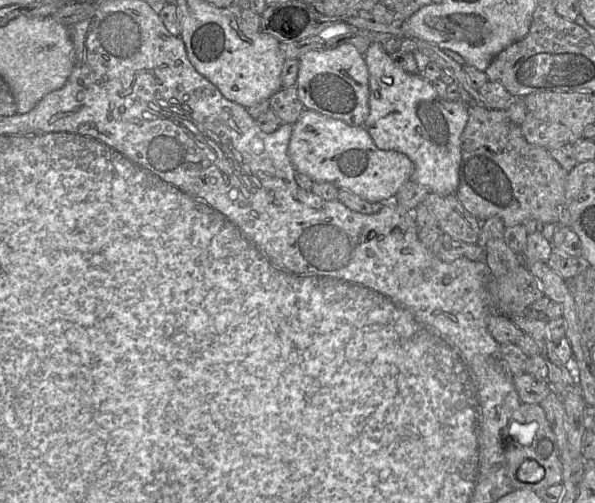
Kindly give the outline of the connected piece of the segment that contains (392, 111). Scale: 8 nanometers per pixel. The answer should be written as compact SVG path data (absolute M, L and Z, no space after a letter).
M373 42L363 55L369 72L369 115L364 128L381 150L394 150L406 155L413 163L411 180L425 186L430 192L454 195L458 187L461 163L461 135L468 121L468 105L461 100L441 99L430 82L419 74L409 74L400 69L385 52L382 43Z

